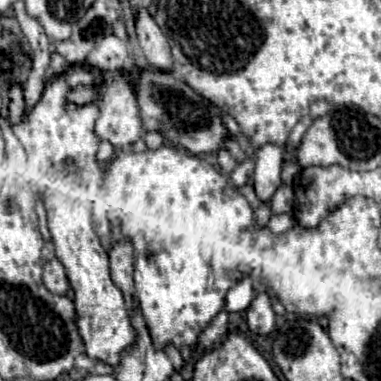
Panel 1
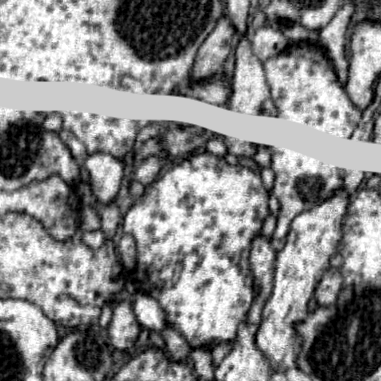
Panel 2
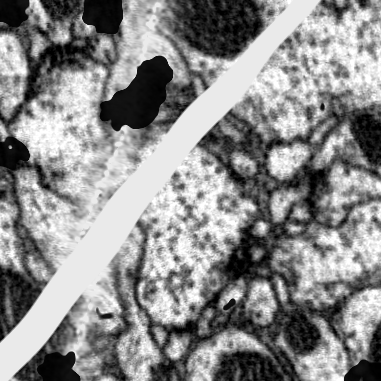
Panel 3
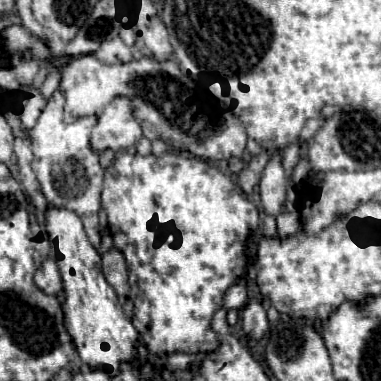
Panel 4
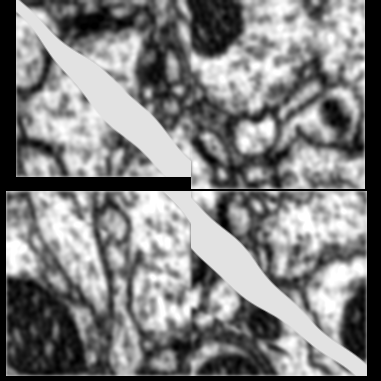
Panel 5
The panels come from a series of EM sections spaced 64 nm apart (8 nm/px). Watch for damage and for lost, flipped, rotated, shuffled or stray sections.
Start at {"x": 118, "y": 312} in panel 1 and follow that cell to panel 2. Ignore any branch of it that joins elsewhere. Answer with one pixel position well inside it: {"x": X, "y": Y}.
{"x": 313, "y": 234}

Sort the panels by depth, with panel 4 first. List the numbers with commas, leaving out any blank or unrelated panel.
4, 1, 2, 3, 5

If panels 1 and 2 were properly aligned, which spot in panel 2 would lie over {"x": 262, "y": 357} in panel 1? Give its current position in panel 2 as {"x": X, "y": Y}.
{"x": 121, "y": 373}

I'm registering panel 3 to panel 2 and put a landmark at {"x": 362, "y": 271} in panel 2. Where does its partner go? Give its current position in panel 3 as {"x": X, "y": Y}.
{"x": 1, "y": 255}

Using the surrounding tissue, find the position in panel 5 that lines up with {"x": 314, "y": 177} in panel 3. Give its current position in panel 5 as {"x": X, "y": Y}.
{"x": 280, "y": 157}

